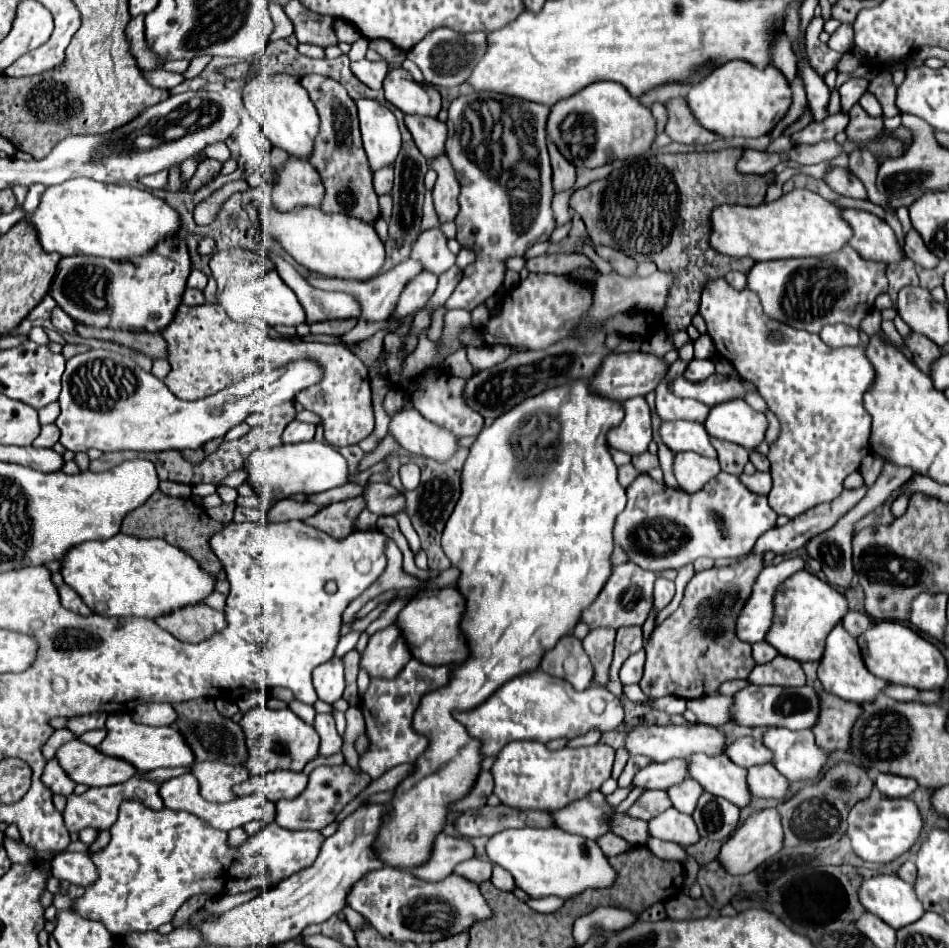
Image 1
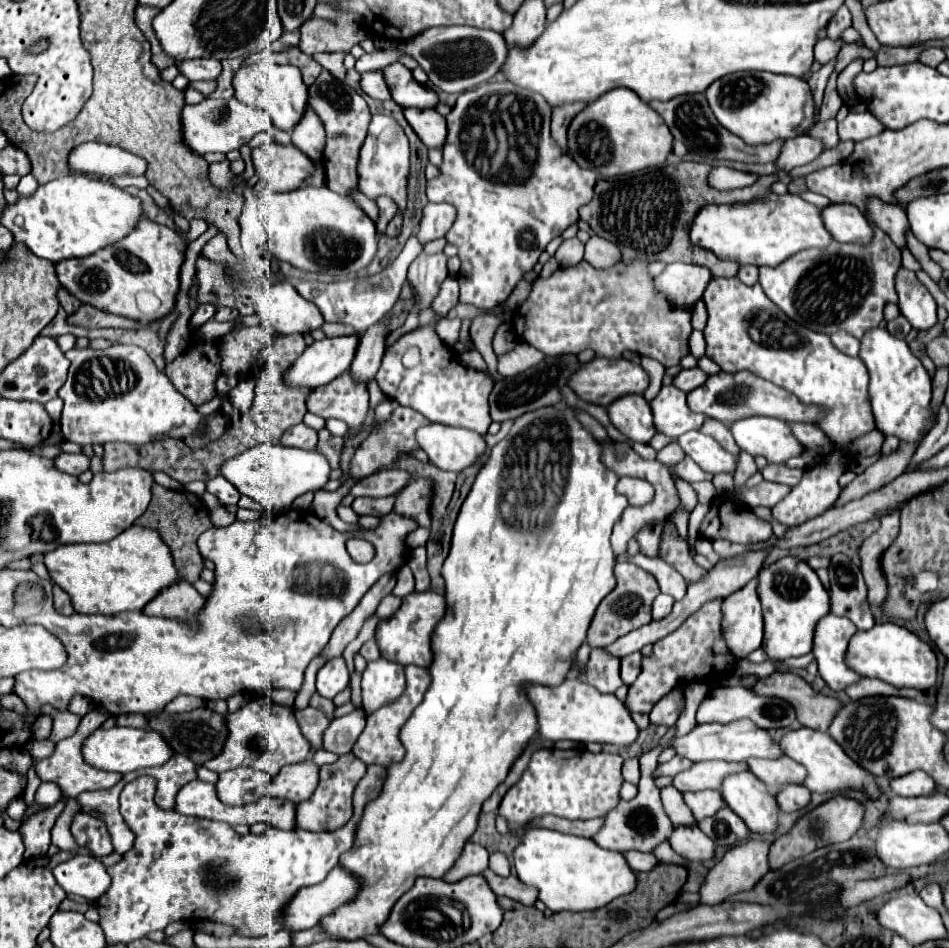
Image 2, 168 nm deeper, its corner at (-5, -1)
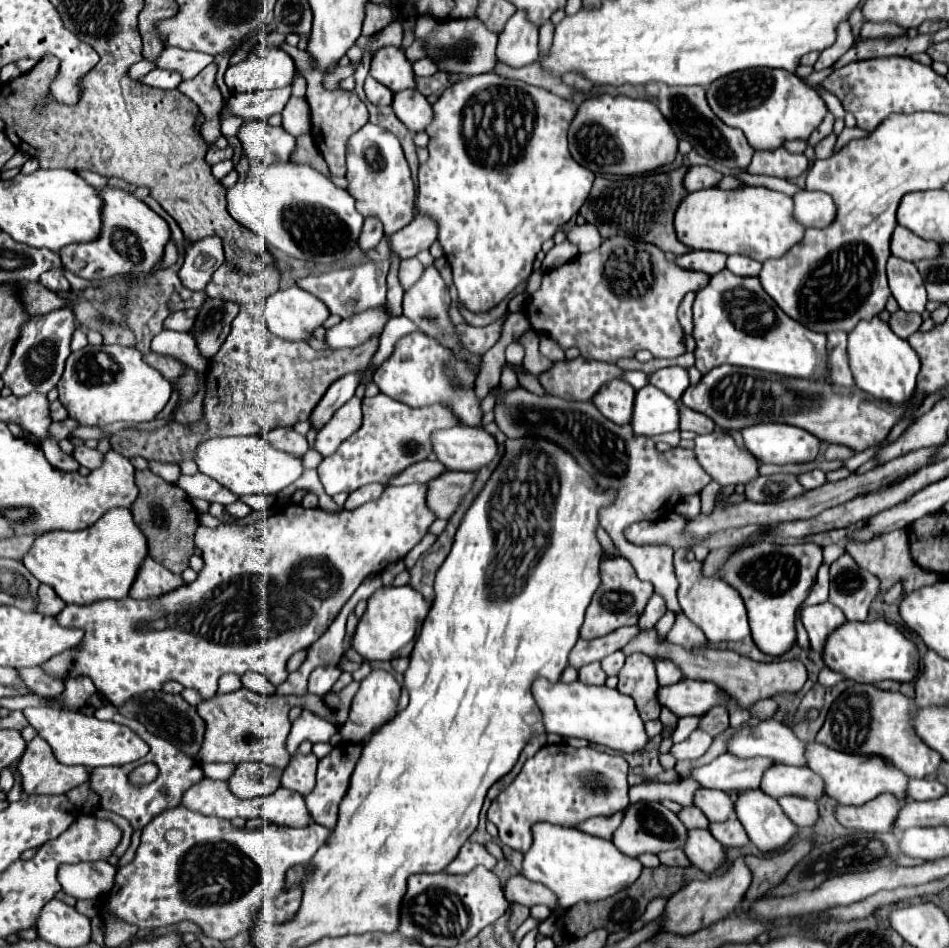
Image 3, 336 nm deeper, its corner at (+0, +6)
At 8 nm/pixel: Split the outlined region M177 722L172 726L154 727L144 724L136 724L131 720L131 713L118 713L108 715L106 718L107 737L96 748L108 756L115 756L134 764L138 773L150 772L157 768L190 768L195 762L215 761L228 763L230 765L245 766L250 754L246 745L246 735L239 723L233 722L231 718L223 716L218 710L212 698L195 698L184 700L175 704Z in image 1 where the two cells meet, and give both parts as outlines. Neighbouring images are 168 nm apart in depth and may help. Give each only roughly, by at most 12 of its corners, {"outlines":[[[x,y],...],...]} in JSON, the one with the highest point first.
{"outlines":[[[212,698],[175,704],[195,762],[245,766],[239,723]],[[108,715],[96,748],[138,773],[190,768],[195,754],[176,726]]]}

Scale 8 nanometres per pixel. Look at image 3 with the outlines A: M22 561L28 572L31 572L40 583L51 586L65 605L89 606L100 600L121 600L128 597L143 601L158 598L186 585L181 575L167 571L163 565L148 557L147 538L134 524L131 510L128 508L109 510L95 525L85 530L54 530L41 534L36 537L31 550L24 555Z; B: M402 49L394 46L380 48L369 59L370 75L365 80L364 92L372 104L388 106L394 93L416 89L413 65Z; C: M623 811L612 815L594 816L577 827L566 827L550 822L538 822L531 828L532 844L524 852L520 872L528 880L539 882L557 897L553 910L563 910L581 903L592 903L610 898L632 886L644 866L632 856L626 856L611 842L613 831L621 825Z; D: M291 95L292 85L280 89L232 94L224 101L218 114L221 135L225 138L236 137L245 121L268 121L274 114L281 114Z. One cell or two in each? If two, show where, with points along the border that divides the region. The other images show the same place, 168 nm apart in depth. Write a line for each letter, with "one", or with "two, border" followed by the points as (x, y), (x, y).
A: two, border (148, 557), (138, 569), (138, 573), (128, 592), (129, 596)
B: two, border (370, 75), (383, 83), (393, 93)
C: two, border (575, 828), (592, 834), (609, 839)
D: two, border (246, 120), (237, 115), (229, 115), (220, 121)

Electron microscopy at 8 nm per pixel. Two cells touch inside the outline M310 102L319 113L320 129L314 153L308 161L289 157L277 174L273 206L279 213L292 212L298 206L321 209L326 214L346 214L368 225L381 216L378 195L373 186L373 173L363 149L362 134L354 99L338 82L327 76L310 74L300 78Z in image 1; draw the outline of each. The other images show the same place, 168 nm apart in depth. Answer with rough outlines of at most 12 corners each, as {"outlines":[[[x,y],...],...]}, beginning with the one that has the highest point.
{"outlines":[[[300,78],[319,113],[309,163],[321,210],[368,225],[381,216],[354,99]],[[289,157],[277,174],[273,206],[320,209],[325,197],[309,161]]]}

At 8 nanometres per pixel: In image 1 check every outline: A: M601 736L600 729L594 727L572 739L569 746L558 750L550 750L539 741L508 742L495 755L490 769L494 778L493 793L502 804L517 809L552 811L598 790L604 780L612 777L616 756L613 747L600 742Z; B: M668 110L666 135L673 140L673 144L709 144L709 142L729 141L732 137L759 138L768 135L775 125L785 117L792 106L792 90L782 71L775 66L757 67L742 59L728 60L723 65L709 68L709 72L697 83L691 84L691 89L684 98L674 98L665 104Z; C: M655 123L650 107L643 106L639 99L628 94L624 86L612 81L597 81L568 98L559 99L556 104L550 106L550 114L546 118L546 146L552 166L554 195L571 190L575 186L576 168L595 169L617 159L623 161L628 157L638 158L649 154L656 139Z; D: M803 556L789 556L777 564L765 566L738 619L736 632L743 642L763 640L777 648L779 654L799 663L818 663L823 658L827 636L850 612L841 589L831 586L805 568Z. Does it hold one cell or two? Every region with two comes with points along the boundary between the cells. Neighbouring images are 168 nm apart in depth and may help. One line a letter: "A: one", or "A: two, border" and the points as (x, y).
A: two, border (599, 740), (597, 743), (588, 745), (570, 745)
B: two, border (686, 97), (685, 101), (689, 113), (698, 123), (713, 131), (720, 138)
C: two, border (547, 142), (550, 142), (576, 167)
D: two, border (805, 568), (796, 571), (775, 594), (773, 600), (773, 623), (765, 639)

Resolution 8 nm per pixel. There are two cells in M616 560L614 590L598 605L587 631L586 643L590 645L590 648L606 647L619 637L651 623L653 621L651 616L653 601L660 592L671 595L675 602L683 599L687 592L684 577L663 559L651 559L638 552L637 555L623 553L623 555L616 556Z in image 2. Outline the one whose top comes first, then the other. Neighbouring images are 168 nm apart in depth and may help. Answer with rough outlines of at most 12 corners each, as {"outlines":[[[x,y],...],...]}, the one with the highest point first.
{"outlines":[[[638,552],[616,556],[656,578],[660,591],[675,602],[685,597],[684,577],[663,559],[651,559]],[[628,562],[614,567],[586,638],[606,647],[653,621],[656,578]]]}

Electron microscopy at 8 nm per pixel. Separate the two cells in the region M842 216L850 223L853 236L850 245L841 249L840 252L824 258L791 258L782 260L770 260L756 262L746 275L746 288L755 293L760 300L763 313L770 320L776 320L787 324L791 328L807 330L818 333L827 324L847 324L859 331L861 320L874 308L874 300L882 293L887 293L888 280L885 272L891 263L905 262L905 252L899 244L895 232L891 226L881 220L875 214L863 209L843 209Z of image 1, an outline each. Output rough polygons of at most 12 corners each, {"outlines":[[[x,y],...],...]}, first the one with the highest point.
{"outlines":[[[843,209],[850,247],[865,260],[905,262],[891,226],[863,209]],[[850,245],[756,262],[746,288],[770,320],[859,331],[887,293],[883,263]]]}

